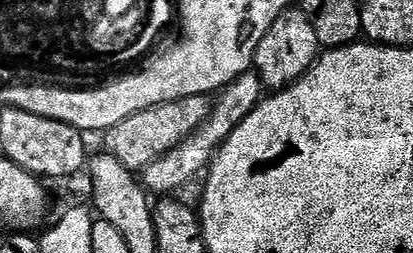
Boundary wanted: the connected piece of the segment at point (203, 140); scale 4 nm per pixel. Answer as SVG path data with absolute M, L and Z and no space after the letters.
M256 71L244 72L239 78L232 80L217 98L218 100L215 100L215 103L212 105L207 119L182 144L175 146L167 154L155 158L146 168L140 169L139 179L141 187L145 189L150 197L156 198L156 196L165 196L168 192L177 192L184 184L191 183L197 175L200 177L208 169L213 162L213 157L217 155L218 148L224 144L226 138L261 103L263 99L261 78Z

